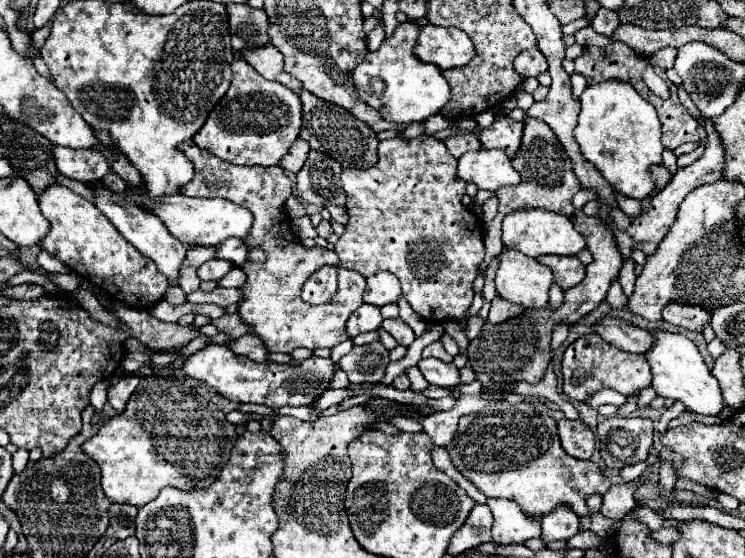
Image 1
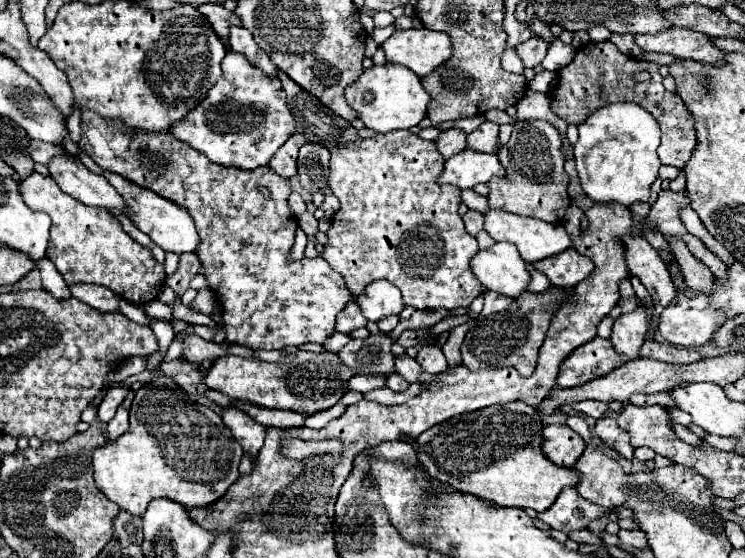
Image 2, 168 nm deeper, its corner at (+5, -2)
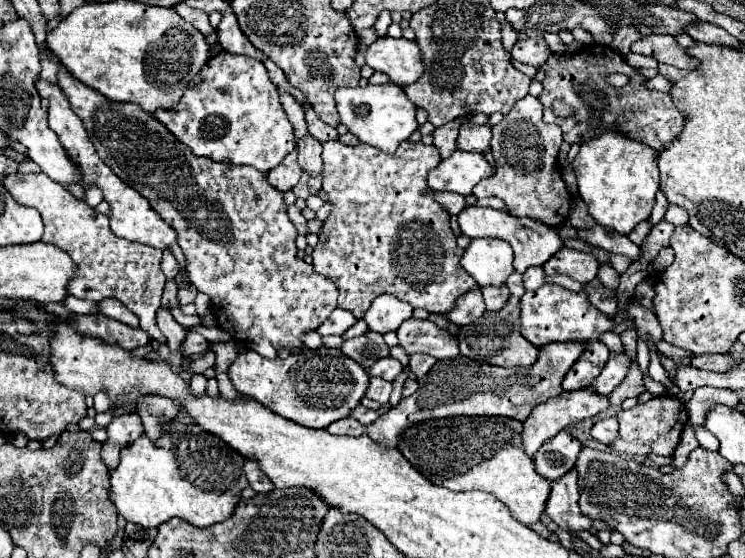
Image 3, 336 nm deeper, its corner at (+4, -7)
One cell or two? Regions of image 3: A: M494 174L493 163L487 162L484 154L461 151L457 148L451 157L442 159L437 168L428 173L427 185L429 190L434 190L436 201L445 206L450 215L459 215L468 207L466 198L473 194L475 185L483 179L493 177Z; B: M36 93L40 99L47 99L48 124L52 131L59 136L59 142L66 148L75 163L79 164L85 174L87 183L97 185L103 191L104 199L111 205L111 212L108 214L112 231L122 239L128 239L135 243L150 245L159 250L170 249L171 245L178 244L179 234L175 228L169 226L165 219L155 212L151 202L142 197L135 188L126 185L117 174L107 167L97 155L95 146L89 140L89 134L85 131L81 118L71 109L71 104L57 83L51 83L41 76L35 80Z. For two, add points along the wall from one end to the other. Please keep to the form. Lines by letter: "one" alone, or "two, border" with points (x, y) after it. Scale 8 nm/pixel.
A: two, border (434, 192), (452, 191), (461, 194), (465, 198)
B: one

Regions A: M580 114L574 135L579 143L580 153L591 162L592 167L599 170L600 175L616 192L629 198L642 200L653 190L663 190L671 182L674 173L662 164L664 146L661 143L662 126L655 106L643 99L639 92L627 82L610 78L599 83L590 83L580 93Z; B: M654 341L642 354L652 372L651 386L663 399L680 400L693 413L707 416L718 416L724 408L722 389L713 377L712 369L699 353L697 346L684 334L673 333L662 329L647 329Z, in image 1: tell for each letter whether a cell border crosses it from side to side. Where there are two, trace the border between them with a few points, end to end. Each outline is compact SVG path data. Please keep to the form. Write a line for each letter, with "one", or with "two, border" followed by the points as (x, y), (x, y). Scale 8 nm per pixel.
A: two, border (661, 163), (655, 163), (649, 168), (649, 175), (654, 189)
B: one

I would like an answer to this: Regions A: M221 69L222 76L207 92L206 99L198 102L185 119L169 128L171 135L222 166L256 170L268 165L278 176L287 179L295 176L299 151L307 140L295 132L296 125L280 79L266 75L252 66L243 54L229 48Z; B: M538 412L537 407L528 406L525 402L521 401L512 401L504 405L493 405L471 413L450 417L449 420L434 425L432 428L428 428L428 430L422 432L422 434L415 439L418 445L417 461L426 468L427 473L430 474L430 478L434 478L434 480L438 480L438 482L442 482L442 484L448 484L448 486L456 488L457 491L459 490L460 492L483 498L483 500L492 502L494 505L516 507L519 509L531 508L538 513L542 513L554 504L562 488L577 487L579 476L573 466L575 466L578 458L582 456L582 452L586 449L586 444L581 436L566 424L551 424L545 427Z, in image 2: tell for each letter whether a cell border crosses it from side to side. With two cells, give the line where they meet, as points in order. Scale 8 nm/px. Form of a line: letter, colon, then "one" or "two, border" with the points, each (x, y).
A: two, border (295, 132), (271, 156), (267, 162), (268, 164)
B: two, border (545, 427), (541, 431), (541, 451), (554, 463), (562, 467), (572, 467)

